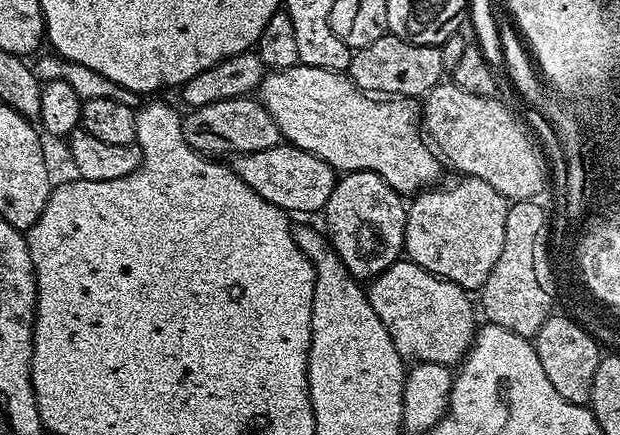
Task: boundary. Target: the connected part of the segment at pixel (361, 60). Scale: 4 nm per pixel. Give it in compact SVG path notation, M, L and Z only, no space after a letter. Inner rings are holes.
M392 34L379 38L379 42L371 42L371 46L356 49L349 57L347 69L349 79L362 92L384 94L389 98L424 97L436 84L442 83L444 72L440 47L431 44L412 44Z

